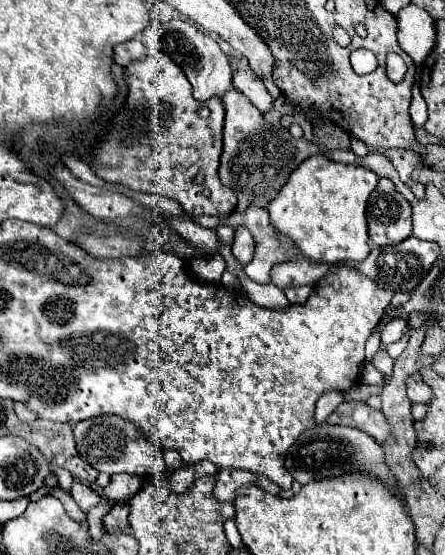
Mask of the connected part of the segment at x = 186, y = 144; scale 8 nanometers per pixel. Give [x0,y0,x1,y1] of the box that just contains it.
[85,49,235,217]

